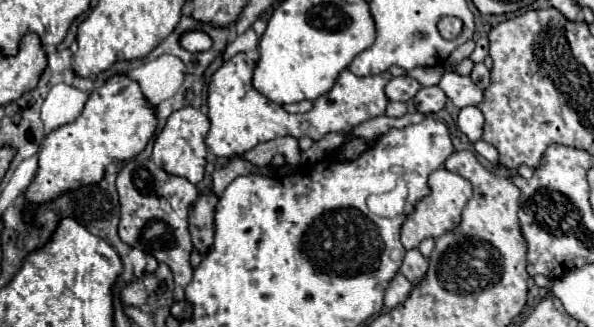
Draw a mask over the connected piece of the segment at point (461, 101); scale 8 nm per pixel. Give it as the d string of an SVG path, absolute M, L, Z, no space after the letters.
M445 73L439 87L459 109L469 105L479 105L483 101L483 91L471 81L469 75L463 77L457 73Z

